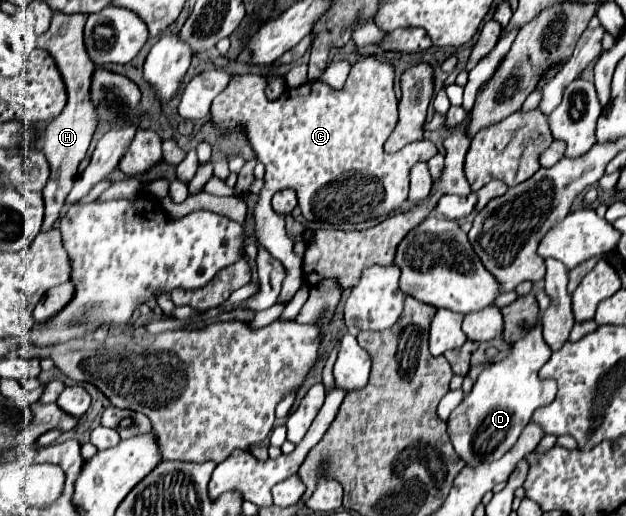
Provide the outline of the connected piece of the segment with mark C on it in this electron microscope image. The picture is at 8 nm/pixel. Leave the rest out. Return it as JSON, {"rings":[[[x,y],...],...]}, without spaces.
{"rings":[[[365,57],[365,59],[361,59],[357,65],[351,67],[349,77],[347,77],[343,89],[339,89],[339,91],[327,87],[327,85],[321,83],[321,81],[311,81],[311,83],[307,83],[305,87],[287,89],[279,101],[273,101],[273,103],[271,103],[271,101],[267,101],[267,97],[265,97],[267,79],[265,79],[263,75],[239,75],[239,77],[235,77],[235,79],[231,81],[231,85],[213,101],[213,105],[211,105],[211,121],[213,121],[215,131],[221,133],[221,135],[229,135],[229,133],[233,133],[233,131],[241,125],[243,131],[245,131],[245,135],[247,135],[247,141],[249,141],[251,149],[255,151],[257,159],[265,165],[265,183],[263,183],[263,189],[261,189],[259,199],[257,199],[257,203],[255,203],[253,217],[255,217],[255,239],[257,239],[259,243],[263,243],[263,245],[269,249],[271,255],[277,255],[277,259],[279,259],[279,261],[283,263],[283,267],[285,267],[285,279],[283,279],[283,287],[281,287],[281,293],[279,293],[277,303],[283,303],[283,305],[285,305],[285,303],[289,303],[289,301],[293,299],[295,291],[301,287],[301,275],[303,275],[303,273],[301,273],[302,259],[293,251],[293,241],[289,241],[289,237],[287,237],[287,233],[285,233],[282,215],[271,209],[271,197],[273,197],[277,191],[281,191],[281,189],[285,189],[285,187],[295,189],[295,191],[297,191],[297,197],[299,197],[301,213],[303,213],[303,217],[305,217],[307,221],[321,221],[321,223],[331,223],[331,225],[337,225],[337,223],[361,223],[361,221],[375,219],[375,217],[383,217],[383,215],[389,215],[391,211],[395,211],[395,209],[407,199],[407,193],[409,193],[409,169],[411,169],[415,163],[427,161],[431,155],[437,153],[437,147],[435,147],[431,141],[427,141],[427,139],[423,139],[423,141],[419,141],[419,143],[411,143],[411,145],[407,145],[405,149],[401,149],[399,153],[393,153],[393,155],[383,151],[383,143],[387,141],[387,137],[391,135],[391,131],[395,129],[395,123],[397,123],[397,99],[395,99],[395,93],[393,93],[393,79],[395,79],[395,75],[393,75],[393,67],[391,67],[391,65],[379,63],[375,57]]]}

